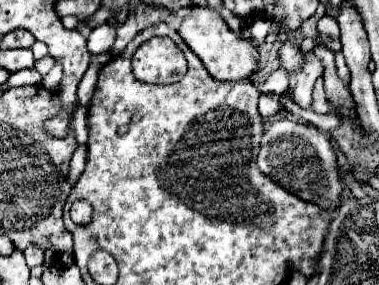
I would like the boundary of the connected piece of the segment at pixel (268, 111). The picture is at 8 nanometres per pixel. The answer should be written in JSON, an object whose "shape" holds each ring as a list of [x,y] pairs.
{"shape":[[[267,95],[259,97],[259,113],[263,117],[269,117],[269,115],[277,113],[279,109],[281,109],[281,103],[277,101],[277,97],[267,97]]]}

